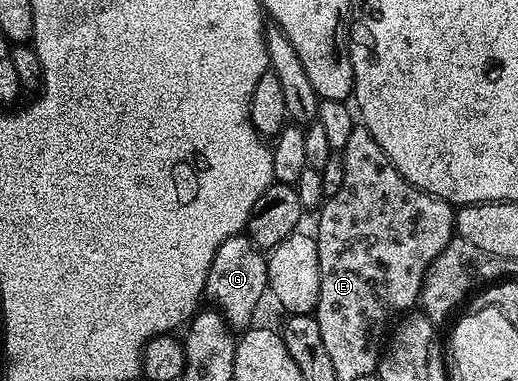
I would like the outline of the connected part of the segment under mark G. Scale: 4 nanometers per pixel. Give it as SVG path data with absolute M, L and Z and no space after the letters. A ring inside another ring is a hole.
M240 233L227 238L224 245L217 249L206 278L204 298L211 301L223 316L229 327L243 329L252 324L252 319L263 295L268 292L268 267L266 254L250 237Z

